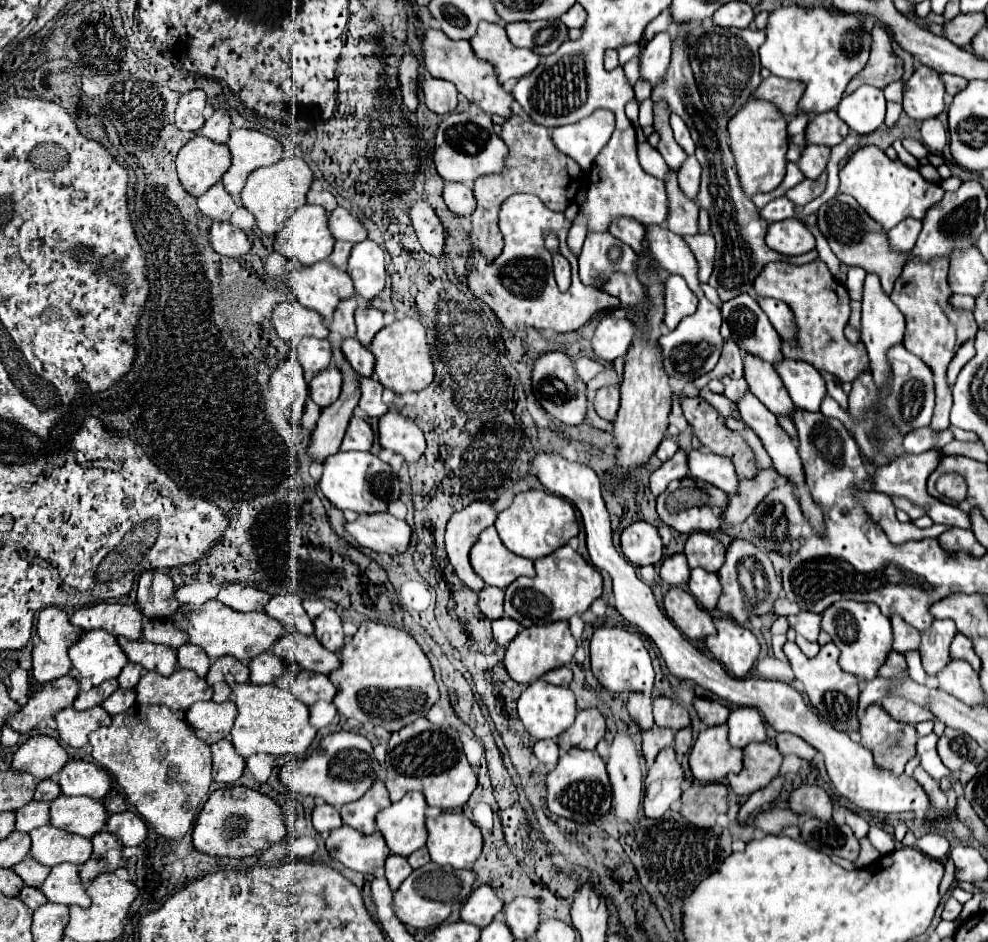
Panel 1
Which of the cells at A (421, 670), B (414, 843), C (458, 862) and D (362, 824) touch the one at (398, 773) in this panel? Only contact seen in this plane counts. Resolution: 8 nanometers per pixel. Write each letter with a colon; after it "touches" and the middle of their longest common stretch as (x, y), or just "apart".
A: touches (408, 723)
B: touches (415, 790)
C: touches (449, 810)
D: touches (386, 789)

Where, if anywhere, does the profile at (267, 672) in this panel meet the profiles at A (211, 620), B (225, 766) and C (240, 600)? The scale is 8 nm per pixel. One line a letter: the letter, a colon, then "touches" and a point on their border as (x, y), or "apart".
A: touches (256, 656)
B: apart
C: apart

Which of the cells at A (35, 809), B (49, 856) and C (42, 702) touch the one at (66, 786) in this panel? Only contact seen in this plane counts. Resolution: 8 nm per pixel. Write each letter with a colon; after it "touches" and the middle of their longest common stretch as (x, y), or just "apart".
A: apart
B: apart
C: apart

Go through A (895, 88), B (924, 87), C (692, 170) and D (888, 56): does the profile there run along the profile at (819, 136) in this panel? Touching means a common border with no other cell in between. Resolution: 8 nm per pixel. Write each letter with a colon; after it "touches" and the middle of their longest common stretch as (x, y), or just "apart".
A: apart
B: apart
C: apart
D: apart

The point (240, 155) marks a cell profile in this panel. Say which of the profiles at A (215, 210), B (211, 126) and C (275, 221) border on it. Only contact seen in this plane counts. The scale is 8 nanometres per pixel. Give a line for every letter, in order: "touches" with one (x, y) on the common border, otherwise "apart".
A: touches (225, 188)
B: touches (229, 135)
C: touches (262, 166)

